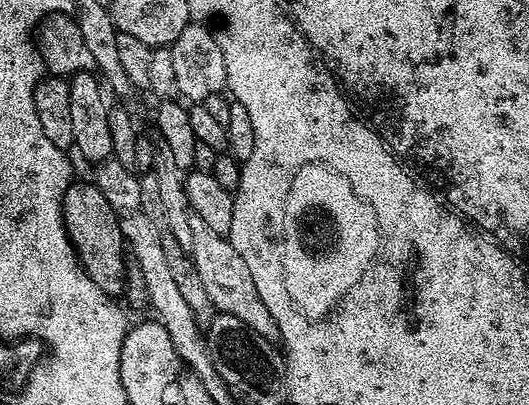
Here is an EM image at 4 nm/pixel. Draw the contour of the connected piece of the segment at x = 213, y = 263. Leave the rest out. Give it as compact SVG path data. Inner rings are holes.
M214 234L210 240L207 248L208 256L196 257L194 261L198 275L201 276L201 282L216 311L229 316L237 316L237 320L253 328L253 332L257 332L261 337L274 339L279 329L269 314L269 308L265 308L261 296L257 296L257 288L253 284L253 276L249 276L249 267L245 264L245 260L241 260L233 244L224 235Z

